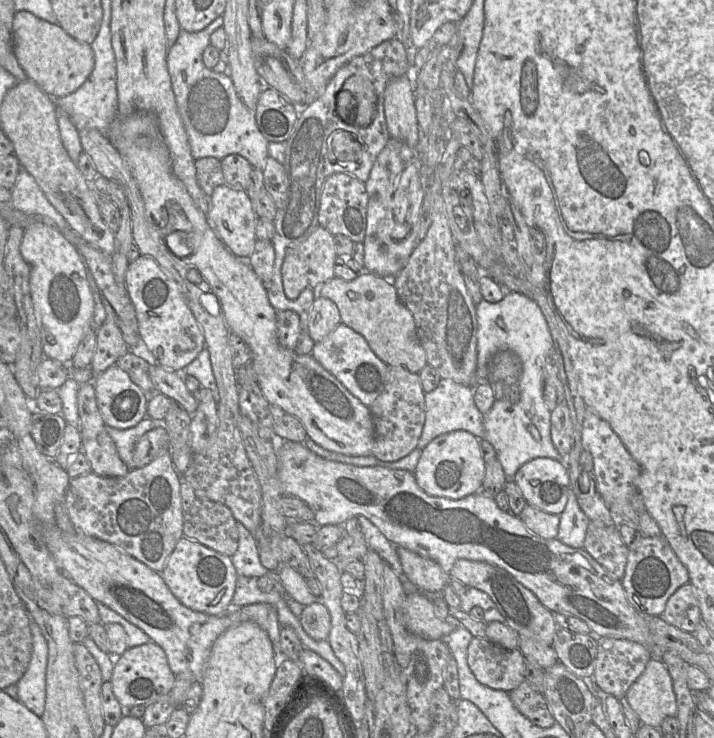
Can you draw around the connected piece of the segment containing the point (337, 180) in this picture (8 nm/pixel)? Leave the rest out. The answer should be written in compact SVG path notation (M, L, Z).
M346 173L330 175L324 182L318 210L319 225L333 236L344 235L354 243L363 243L366 232L368 195L365 184Z

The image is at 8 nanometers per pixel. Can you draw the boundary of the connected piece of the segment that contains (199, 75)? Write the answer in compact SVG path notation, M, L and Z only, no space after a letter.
M221 15L200 31L181 29L175 43L168 49L167 68L177 108L195 160L214 157L221 161L230 154L238 154L246 158L253 168L263 171L269 156L269 141L259 131L254 111L243 104L228 73L215 72L202 61L203 51L210 45L211 34L223 23Z

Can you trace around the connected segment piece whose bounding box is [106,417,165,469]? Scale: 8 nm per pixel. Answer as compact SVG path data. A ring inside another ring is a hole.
M145 417L133 427L119 429L106 425L106 430L116 446L120 459L130 469L134 469L132 457L135 443L144 433L156 427L165 428L165 421L163 419Z

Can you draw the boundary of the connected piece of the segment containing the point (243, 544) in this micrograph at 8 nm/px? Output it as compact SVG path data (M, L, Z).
M236 521L238 529L238 548L231 556L238 576L259 578L269 573L259 558L257 542L252 533L240 522Z

